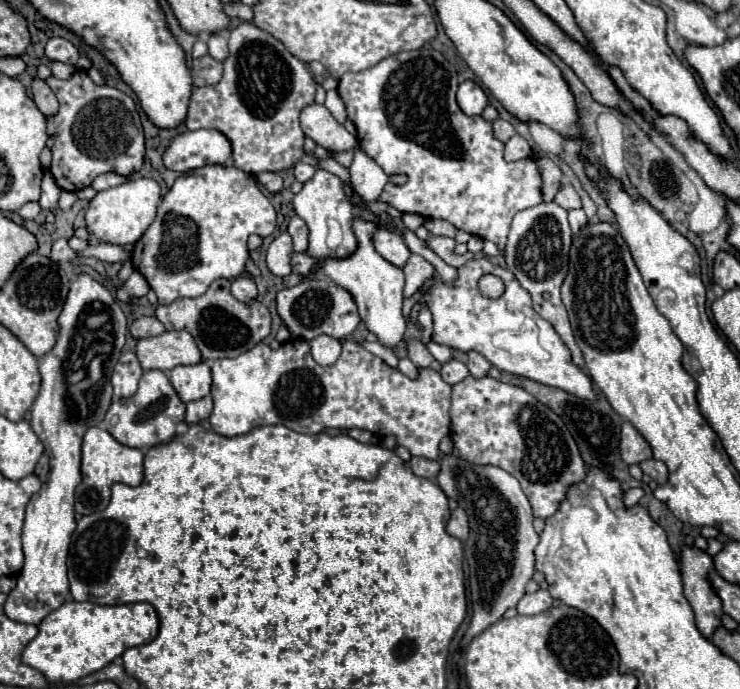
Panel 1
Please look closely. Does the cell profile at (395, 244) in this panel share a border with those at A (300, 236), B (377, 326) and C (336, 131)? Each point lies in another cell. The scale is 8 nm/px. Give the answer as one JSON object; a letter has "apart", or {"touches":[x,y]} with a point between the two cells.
{"A":"apart","B":{"touches":[379,253]},"C":"apart"}

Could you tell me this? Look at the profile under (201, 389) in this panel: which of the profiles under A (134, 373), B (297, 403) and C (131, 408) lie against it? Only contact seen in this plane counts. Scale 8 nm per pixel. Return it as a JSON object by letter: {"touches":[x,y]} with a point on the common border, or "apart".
{"A":"apart","B":{"touches":[211,377]},"C":{"touches":[175,390]}}

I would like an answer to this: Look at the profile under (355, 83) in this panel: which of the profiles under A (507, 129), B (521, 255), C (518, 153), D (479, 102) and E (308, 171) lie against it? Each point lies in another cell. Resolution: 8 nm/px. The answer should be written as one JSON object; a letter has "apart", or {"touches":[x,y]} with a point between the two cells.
{"A":{"touches":[495,135]},"B":{"touches":[513,218]},"C":{"touches":[515,160]},"D":{"touches":[460,107]},"E":"apart"}

